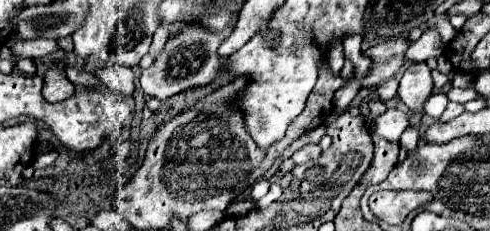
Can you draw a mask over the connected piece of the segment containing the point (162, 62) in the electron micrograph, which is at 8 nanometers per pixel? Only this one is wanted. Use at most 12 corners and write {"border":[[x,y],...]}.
{"border":[[185,25],[149,69],[141,89],[167,99],[213,83],[217,47],[231,31]]}

